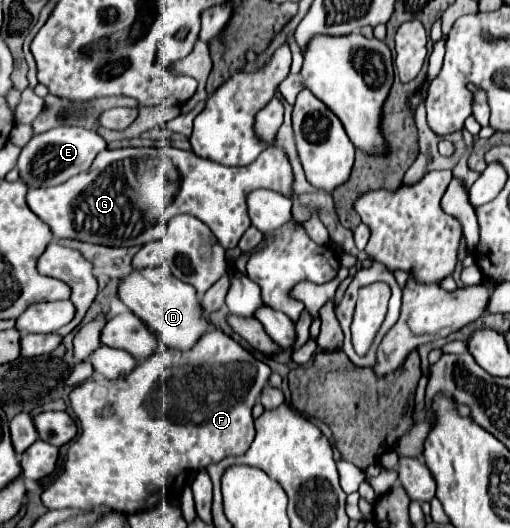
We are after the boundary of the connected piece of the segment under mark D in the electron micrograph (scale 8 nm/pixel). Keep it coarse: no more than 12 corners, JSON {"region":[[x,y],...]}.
{"region":[[167,266],[137,268],[119,300],[167,348],[209,330],[191,284]]}

